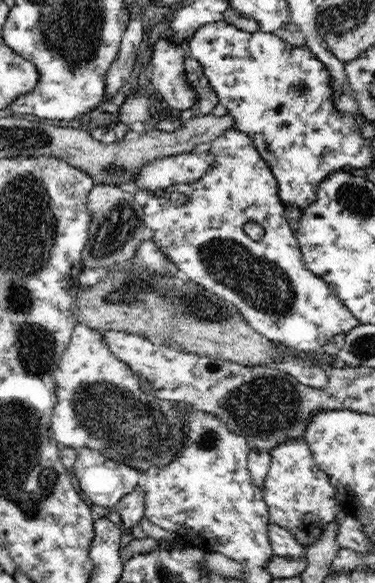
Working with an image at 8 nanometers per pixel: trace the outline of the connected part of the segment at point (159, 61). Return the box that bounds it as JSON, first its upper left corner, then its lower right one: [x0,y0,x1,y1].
[149,37,198,111]

